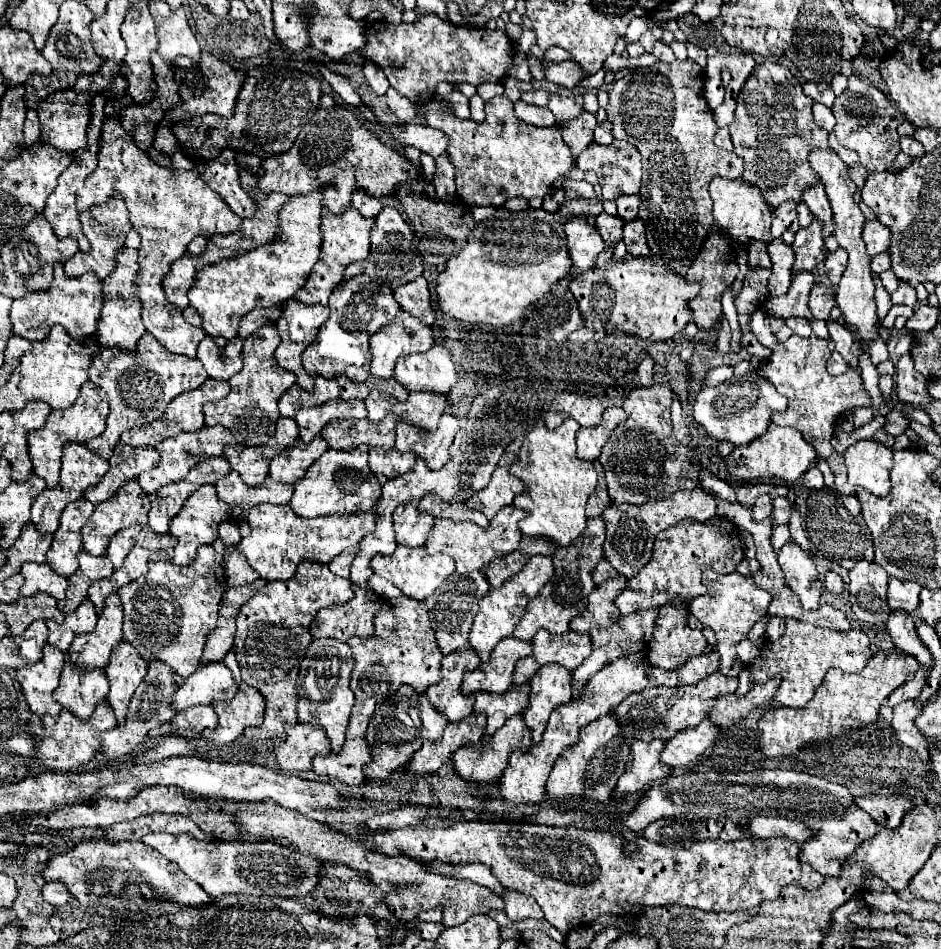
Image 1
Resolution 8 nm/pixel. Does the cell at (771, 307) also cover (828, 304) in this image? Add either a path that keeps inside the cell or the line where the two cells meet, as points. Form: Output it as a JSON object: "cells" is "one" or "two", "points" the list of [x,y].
{"cells":"two","points":[[817,277],[815,279],[815,282],[813,283],[808,300],[810,312],[813,314],[813,317],[817,320],[817,322]]}

